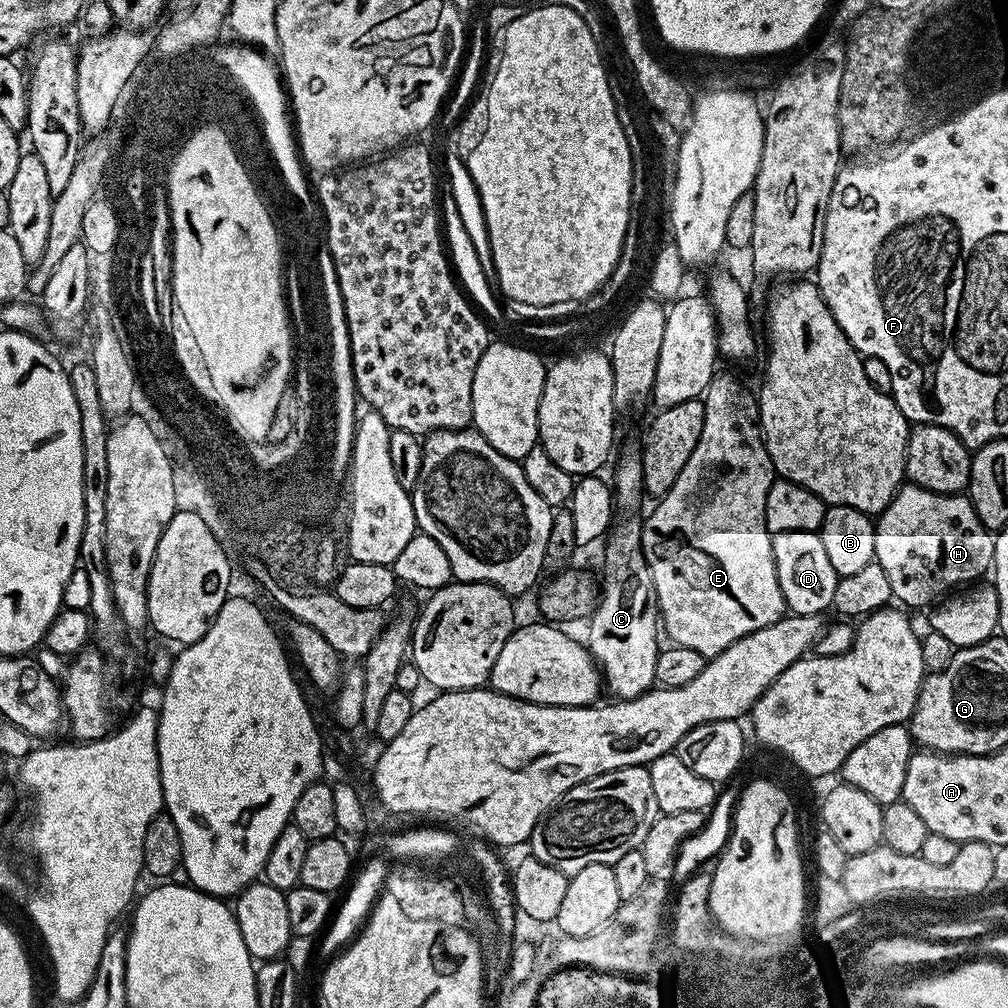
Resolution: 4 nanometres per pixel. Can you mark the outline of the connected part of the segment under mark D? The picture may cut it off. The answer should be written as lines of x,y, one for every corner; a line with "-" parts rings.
777,532
772,538
772,554
778,586
782,586
784,606
789,613
818,616
832,608
838,577
834,566
830,566
830,557
826,555
826,546
822,546
819,532

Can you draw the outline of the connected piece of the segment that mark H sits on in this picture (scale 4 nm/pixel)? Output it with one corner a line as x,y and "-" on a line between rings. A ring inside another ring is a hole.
908,482
896,491
886,510
882,510
879,516
875,517
874,523
875,563
880,564
882,570
886,570
886,578
890,578
893,597
897,601
901,600
899,601
901,605
909,604
909,606
904,605
909,609
924,607
927,609
933,601
943,597
949,590
979,581
983,577
980,575
991,569
996,541
993,533
985,528
984,523
978,518
967,495
931,492

